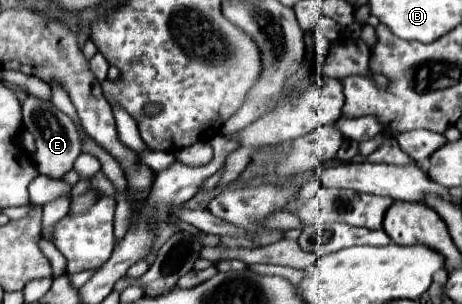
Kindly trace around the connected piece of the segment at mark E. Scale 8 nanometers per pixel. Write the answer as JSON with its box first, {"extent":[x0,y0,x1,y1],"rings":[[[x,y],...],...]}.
{"extent":[22,95,80,179],"rings":[[[28,95],[22,103],[22,123],[24,129],[30,131],[36,139],[36,155],[34,155],[34,165],[40,175],[52,177],[52,179],[62,179],[64,173],[72,169],[74,159],[80,155],[80,137],[78,131],[72,123],[72,119],[58,111],[52,101]]]}

